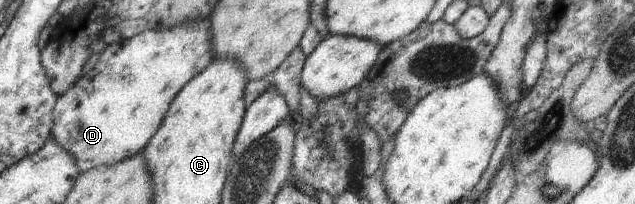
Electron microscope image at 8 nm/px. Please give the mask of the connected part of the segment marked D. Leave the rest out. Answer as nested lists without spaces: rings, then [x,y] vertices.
[[[201,19],[194,23],[183,23],[182,25],[177,25],[176,27],[162,31],[143,31],[130,39],[107,45],[95,66],[83,77],[76,80],[75,84],[67,92],[64,92],[62,95],[57,97],[52,112],[53,124],[51,129],[51,138],[73,159],[80,175],[84,175],[86,172],[93,171],[94,169],[113,166],[121,161],[142,154],[143,149],[149,144],[151,137],[162,125],[163,119],[166,117],[167,111],[169,110],[175,96],[179,94],[180,90],[192,78],[195,78],[195,76],[200,72],[203,72],[203,69],[207,68],[214,59],[214,52],[212,50],[212,42],[210,38],[211,35],[210,28],[208,27],[208,19]]]

